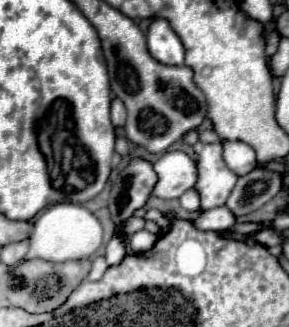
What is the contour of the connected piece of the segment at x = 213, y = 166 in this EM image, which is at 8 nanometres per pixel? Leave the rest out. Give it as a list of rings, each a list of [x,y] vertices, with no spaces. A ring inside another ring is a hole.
[[[198,142],[194,150],[198,154],[198,184],[194,188],[200,192],[202,208],[210,210],[224,206],[238,182],[238,176],[224,164],[222,146]]]

